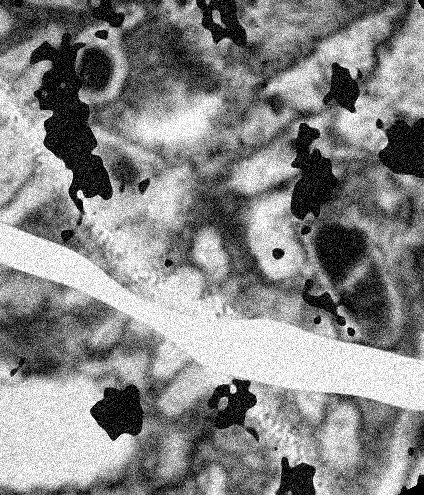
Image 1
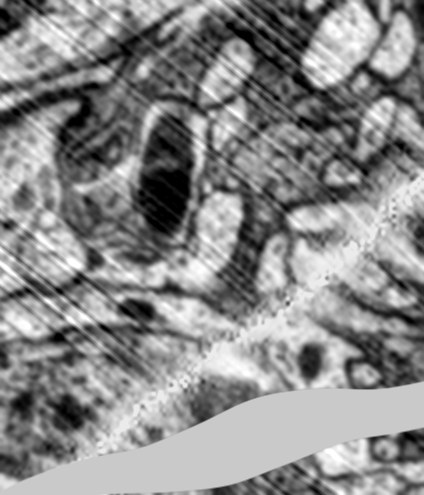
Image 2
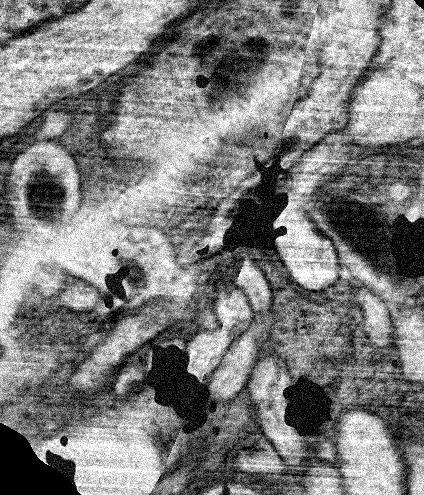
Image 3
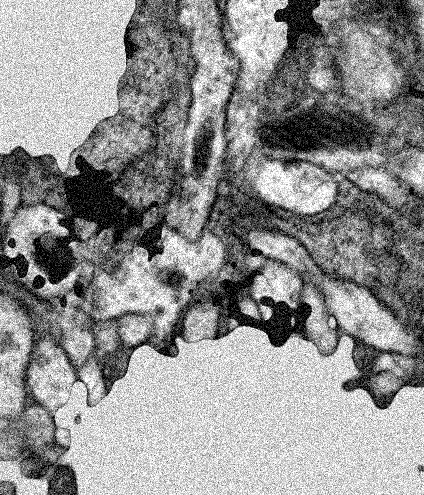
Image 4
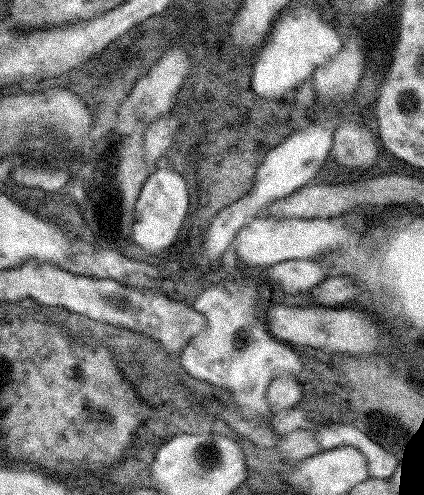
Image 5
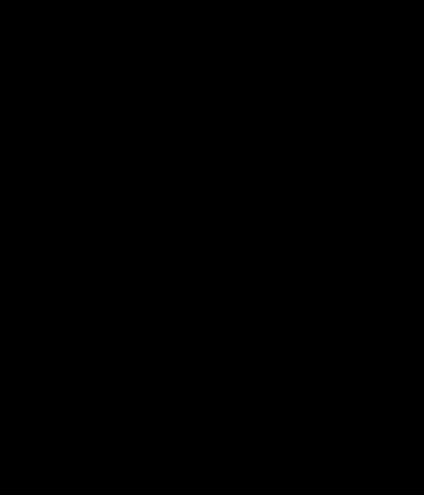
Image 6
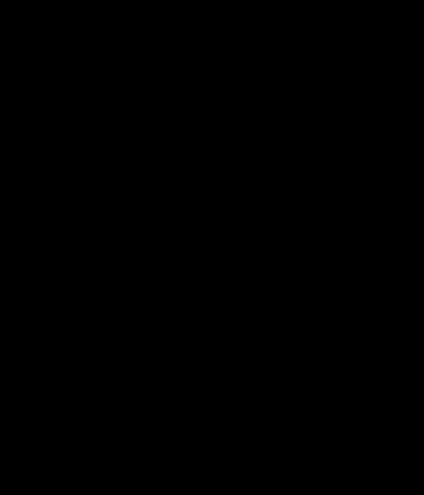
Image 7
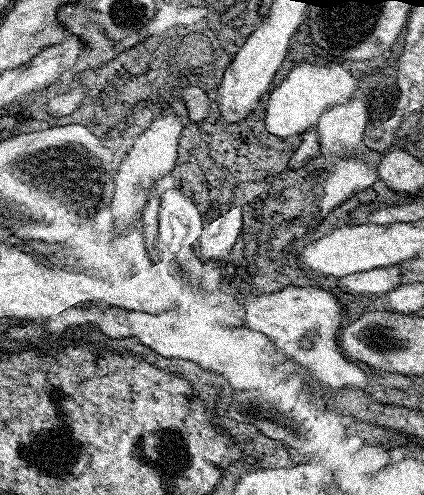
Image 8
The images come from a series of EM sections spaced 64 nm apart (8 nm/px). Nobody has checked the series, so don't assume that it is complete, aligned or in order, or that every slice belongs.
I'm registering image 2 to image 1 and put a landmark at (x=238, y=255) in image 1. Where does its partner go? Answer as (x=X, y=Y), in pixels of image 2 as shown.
(x=249, y=247)

